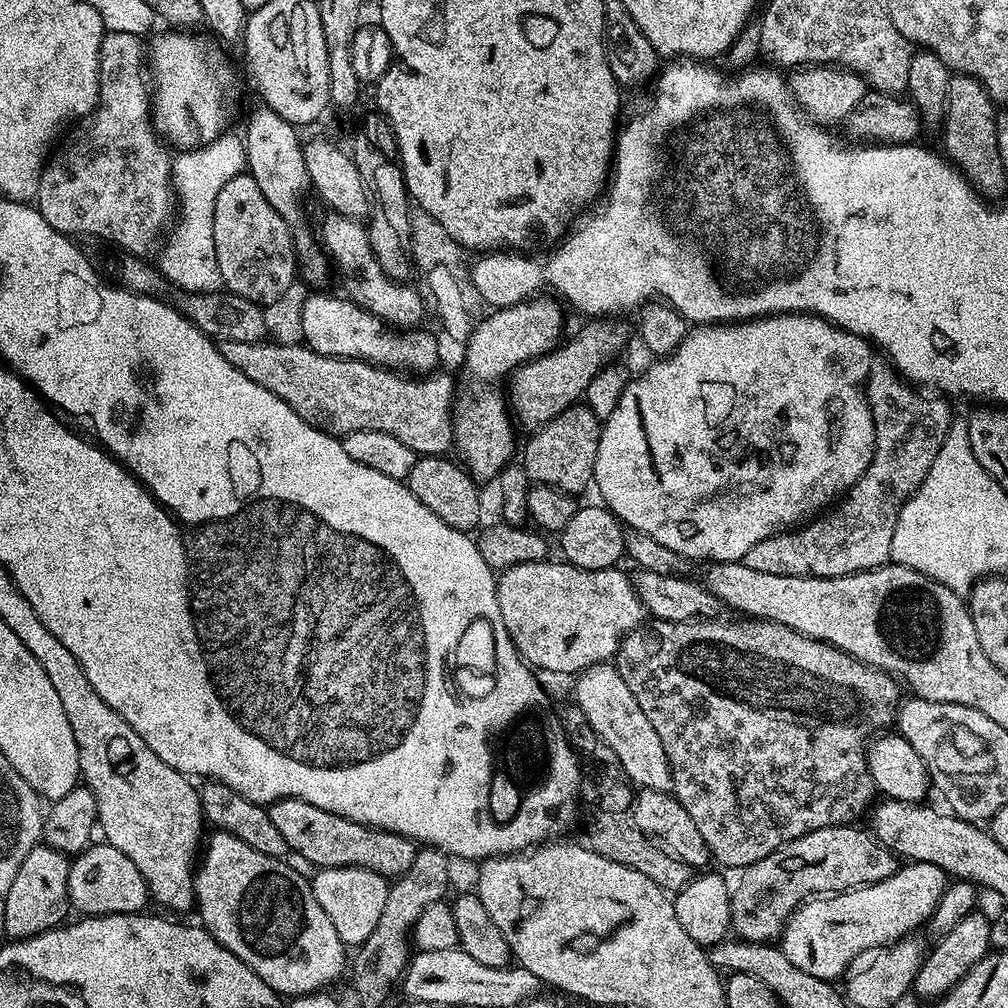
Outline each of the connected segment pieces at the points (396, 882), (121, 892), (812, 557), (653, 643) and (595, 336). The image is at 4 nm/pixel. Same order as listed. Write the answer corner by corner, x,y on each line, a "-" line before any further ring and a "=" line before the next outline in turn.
421,847
417,851
414,862
410,862
410,870
395,877
389,883
386,894
386,906
382,910
382,918
378,918
378,926
374,926
374,934
365,944
359,945
356,956
356,988
360,996
368,1004
380,1004
384,995
392,988
392,983
399,981
408,967
410,959
410,933
422,916
422,910
431,904
439,904
448,892
449,857
438,848
=
89,844
68,865
68,903
77,913
84,916
109,916
123,912
145,911
144,903
149,903
148,887
138,866
114,846
=
884,358
873,359
868,371
866,391
876,435
870,466
866,466
864,473
852,483
851,488
835,507
795,530
780,532
777,536
771,536
755,546
750,546
750,550
746,550
744,555
743,564
751,566
754,570
766,570
766,574
849,576
855,572
880,568
892,560
894,526
898,526
898,514
904,503
916,493
918,486
922,486
926,474
930,474
930,466
934,466
934,457
938,455
938,450
942,450
942,442
948,437
948,427
953,422
954,413
947,399
917,390
=
701,618
688,620
684,624
653,619
651,622
641,623
640,627
628,632
620,641
614,665
622,681
626,682
634,698
638,700
647,721
654,726
659,741
662,742
670,774
673,776
671,795
676,797
682,810
690,814
690,822
698,826
698,834
702,834
702,842
706,842
709,857
728,868
743,870
754,862
766,858
786,842
802,838
807,832
835,824
852,824
855,816
863,814
864,807
866,812
873,803
872,796
877,795
868,769
866,749
874,734
887,729
884,727
887,724
889,727
893,723
898,684
888,673
879,672
877,668
855,660
853,656
834,646
824,644
820,640
812,640
809,636
798,634
781,624
755,618
740,618
737,624
731,624
724,619
=
604,318
593,319
573,340
565,339
548,355
521,364
507,377
506,400
515,423
521,429
541,428
565,409
573,407
579,401
576,399
591,386
592,379
603,370
604,364
610,363
623,350
628,340
628,328
624,324
612,323
616,322

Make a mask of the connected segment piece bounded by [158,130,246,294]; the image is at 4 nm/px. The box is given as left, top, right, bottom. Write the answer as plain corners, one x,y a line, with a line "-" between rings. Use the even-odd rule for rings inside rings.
232,130
225,131
223,136
214,138
214,142
206,146
175,153
172,161
172,186
175,199
178,201
180,225
167,233
158,252
160,275
171,287
173,284
174,287
181,288
184,294
214,292
221,287
215,260
215,203
222,186
230,178
243,173
245,168
244,141
237,133
235,136

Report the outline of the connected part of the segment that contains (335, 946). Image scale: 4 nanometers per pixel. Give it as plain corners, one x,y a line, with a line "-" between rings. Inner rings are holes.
219,830
207,837
199,857
196,870
196,902
195,911
200,911
199,923
230,954
242,958
266,986
270,986
281,997
295,998
311,992
327,989
344,972
344,952
346,946
342,938
338,938
338,930
334,930
326,910
318,906
318,898
314,898
309,877
290,870
287,859
279,856
258,854
242,838
234,838
234,834
226,834

